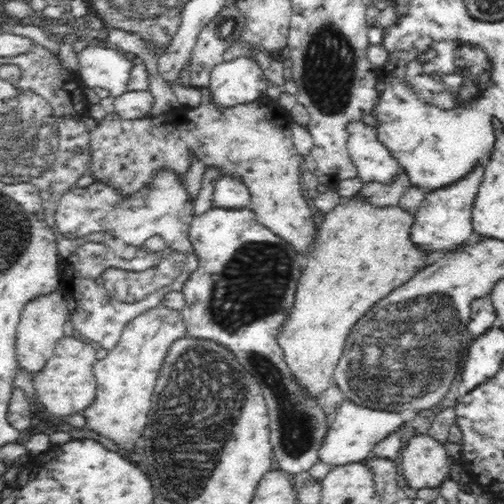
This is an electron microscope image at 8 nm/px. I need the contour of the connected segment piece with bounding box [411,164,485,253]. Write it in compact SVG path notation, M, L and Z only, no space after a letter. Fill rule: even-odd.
M484 164L474 166L474 170L456 182L438 190L427 193L426 198L420 203L418 210L413 214L414 222L411 226L412 242L423 248L426 252L452 252L458 250L465 243L478 239L472 226L473 204L484 178Z

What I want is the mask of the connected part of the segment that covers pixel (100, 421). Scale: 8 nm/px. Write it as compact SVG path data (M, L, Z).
M161 305L147 310L134 318L122 332L120 340L115 348L108 352L103 360L97 360L94 366L94 376L97 380L96 396L92 404L83 410L83 415L87 418L85 428L96 434L106 437L115 442L120 448L128 448L134 444L134 440L140 437L146 420L148 411L152 406L152 399L156 381L164 364L164 358L168 356L170 345L180 337L187 335L186 326L182 314L179 310L168 309Z

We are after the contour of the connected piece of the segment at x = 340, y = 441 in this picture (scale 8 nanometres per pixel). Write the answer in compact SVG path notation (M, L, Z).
M342 401L332 415L330 428L319 450L319 461L332 468L350 463L360 463L371 457L373 448L384 438L392 435L404 425L398 411L374 410L359 403Z

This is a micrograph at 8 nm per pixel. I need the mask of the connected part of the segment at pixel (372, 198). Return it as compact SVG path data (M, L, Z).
M402 169L394 178L394 182L388 182L388 184L364 183L356 195L369 200L375 206L396 206L399 204L399 198L406 190L411 190L411 187L408 175Z

